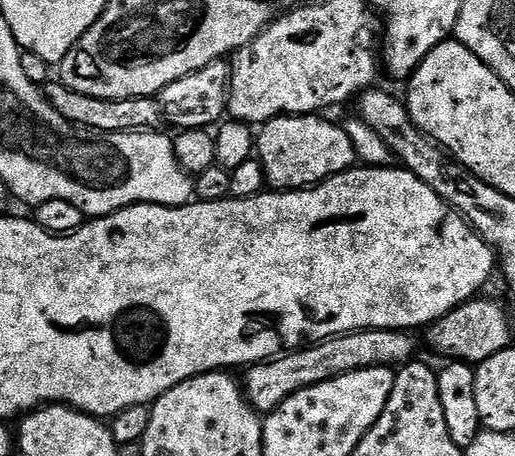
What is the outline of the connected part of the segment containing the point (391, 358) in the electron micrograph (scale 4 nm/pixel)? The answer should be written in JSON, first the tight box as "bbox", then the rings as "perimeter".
{"bbox":[244,328,414,414],"perimeter":[[[368,328],[364,332],[349,332],[343,336],[331,336],[329,340],[319,340],[309,346],[287,351],[272,360],[264,360],[260,364],[249,365],[245,369],[246,380],[244,379],[246,399],[250,401],[253,408],[258,409],[259,413],[269,414],[281,406],[292,394],[296,394],[308,386],[316,386],[320,382],[328,382],[337,376],[365,368],[388,368],[405,365],[413,357],[410,355],[414,352],[414,340],[410,336],[413,335],[406,330]]]}

